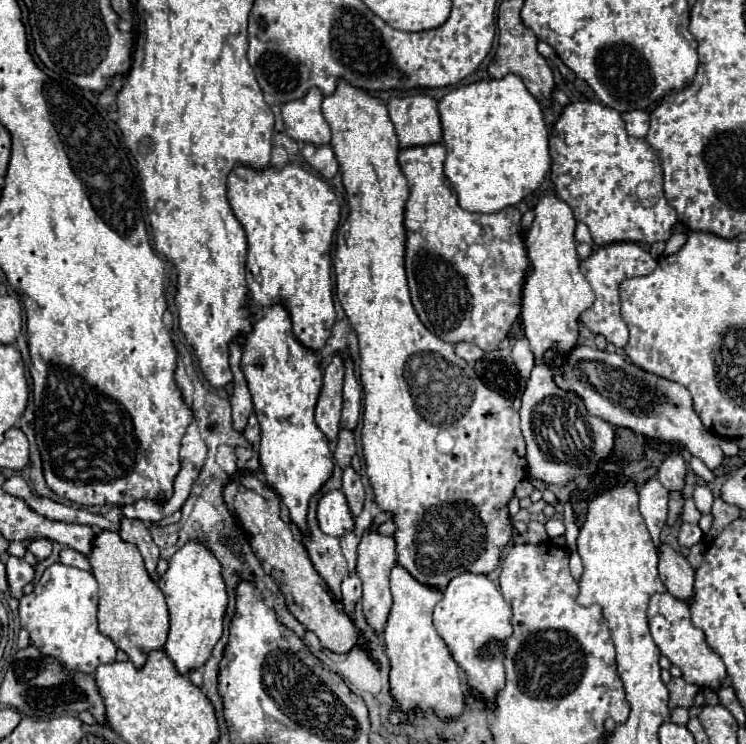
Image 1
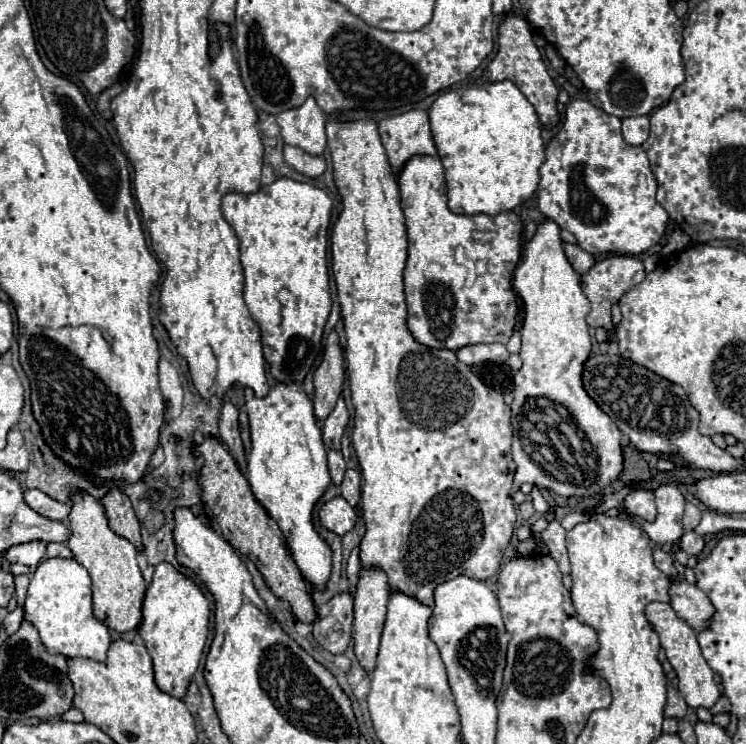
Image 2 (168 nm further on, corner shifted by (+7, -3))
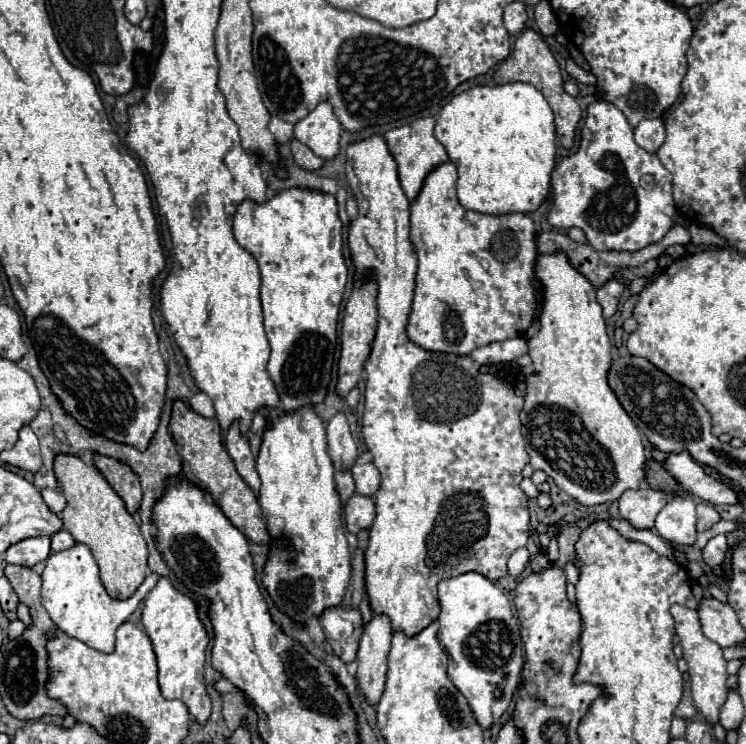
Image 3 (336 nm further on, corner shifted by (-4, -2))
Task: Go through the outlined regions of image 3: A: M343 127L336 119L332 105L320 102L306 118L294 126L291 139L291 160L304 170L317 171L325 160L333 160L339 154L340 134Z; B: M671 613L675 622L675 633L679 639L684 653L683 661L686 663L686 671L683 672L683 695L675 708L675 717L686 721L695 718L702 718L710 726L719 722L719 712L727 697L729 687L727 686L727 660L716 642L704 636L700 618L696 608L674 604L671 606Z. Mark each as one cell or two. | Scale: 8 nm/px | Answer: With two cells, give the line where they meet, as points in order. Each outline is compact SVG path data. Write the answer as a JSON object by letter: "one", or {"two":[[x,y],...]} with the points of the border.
{"A":{"two":[[294,139],[305,143],[324,160]]},"B":{"two":[[686,671],[690,680],[691,699],[698,715]]}}

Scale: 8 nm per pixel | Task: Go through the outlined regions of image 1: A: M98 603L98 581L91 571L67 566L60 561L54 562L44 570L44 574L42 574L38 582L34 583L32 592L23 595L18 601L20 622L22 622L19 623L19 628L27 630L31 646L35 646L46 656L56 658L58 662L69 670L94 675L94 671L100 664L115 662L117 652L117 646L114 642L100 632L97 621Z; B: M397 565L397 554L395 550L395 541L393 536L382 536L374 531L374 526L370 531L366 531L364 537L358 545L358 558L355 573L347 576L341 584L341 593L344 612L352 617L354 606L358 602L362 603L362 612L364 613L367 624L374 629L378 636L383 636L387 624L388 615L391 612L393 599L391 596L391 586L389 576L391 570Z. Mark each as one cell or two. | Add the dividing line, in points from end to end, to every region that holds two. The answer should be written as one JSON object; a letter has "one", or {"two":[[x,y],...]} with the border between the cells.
{"A":"one","B":{"two":[[355,572],[361,582],[361,601]]}}

